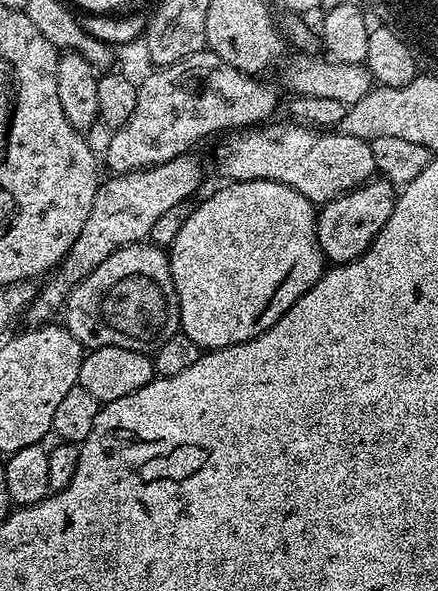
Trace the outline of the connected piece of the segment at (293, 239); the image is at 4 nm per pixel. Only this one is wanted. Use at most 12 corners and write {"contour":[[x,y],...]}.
{"contour":[[226,183],[175,234],[181,332],[275,326],[327,268],[317,212]]}

